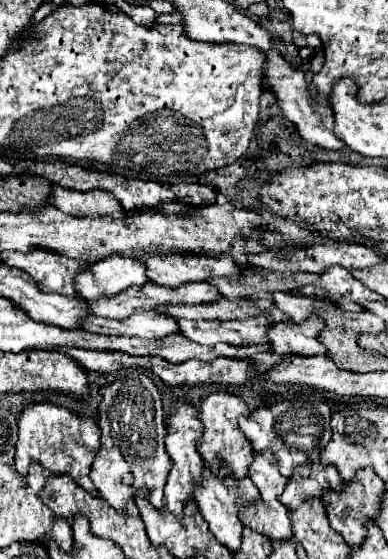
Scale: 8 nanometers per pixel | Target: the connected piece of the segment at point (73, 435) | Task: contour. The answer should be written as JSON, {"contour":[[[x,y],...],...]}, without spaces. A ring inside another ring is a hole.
{"contour":[[[36,402],[22,412],[18,428],[16,470],[20,476],[28,476],[30,464],[38,462],[46,474],[68,474],[80,488],[84,488],[92,496],[98,496],[98,490],[88,476],[92,462],[100,450],[100,430],[94,420],[78,418],[70,410],[50,402]]]}

